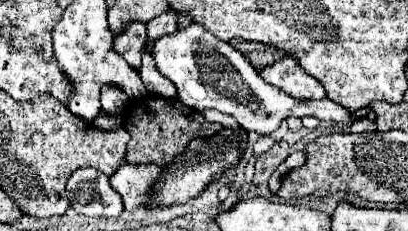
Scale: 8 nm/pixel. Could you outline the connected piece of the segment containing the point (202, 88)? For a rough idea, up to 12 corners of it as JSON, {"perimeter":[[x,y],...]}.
{"perimeter":[[199,23],[151,55],[197,111],[271,133],[287,117],[345,123],[329,99],[265,83],[247,57]]}

